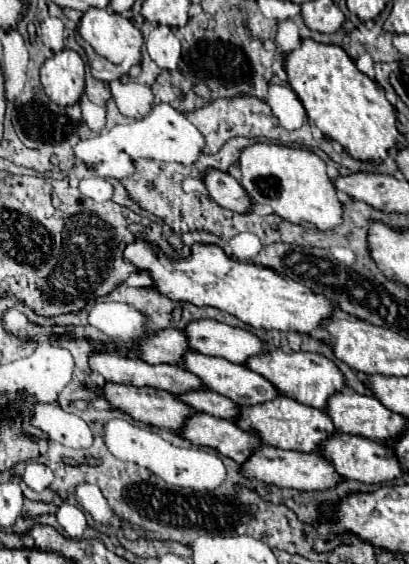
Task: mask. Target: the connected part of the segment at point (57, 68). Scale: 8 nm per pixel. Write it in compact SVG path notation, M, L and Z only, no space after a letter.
M70 49L56 53L42 65L40 83L56 105L74 105L84 93L84 61Z

